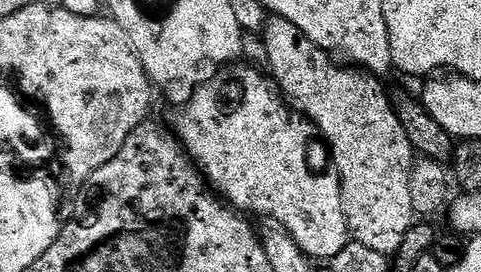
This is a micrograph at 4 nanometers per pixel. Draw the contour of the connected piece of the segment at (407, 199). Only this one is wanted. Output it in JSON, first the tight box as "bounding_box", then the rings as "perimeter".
{"bounding_box":[266,17,416,256],"perimeter":[[[279,17],[271,20],[266,27],[269,74],[283,96],[295,108],[302,107],[303,113],[326,138],[334,158],[333,170],[342,184],[342,203],[346,207],[351,236],[360,245],[376,249],[376,253],[397,256],[404,245],[404,237],[416,222],[410,184],[416,152],[408,141],[401,114],[396,107],[394,111],[375,76],[354,69],[340,71],[339,64],[328,52],[299,35],[296,25]]]}

